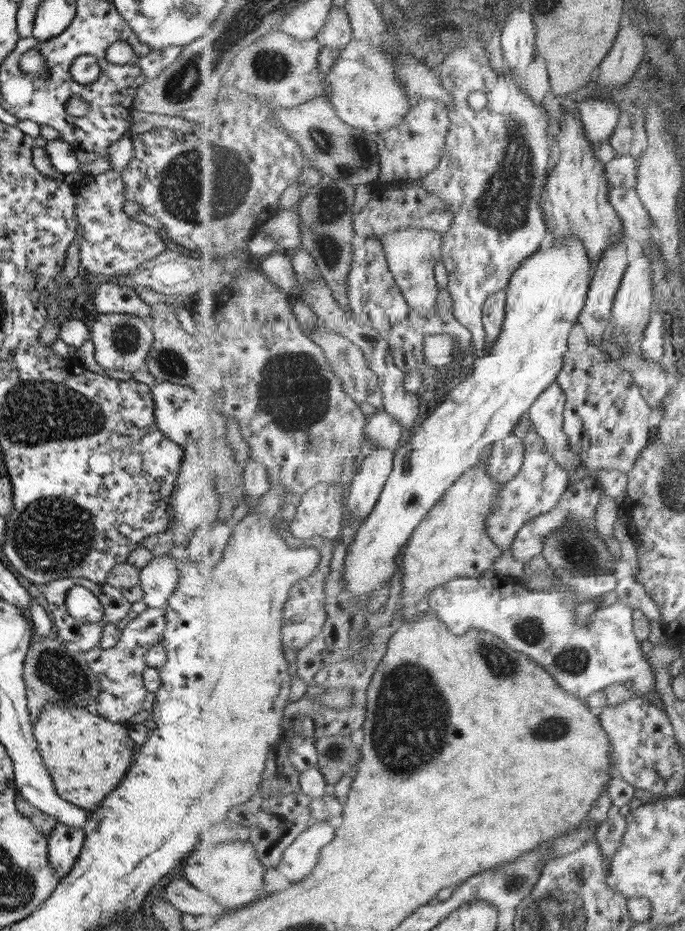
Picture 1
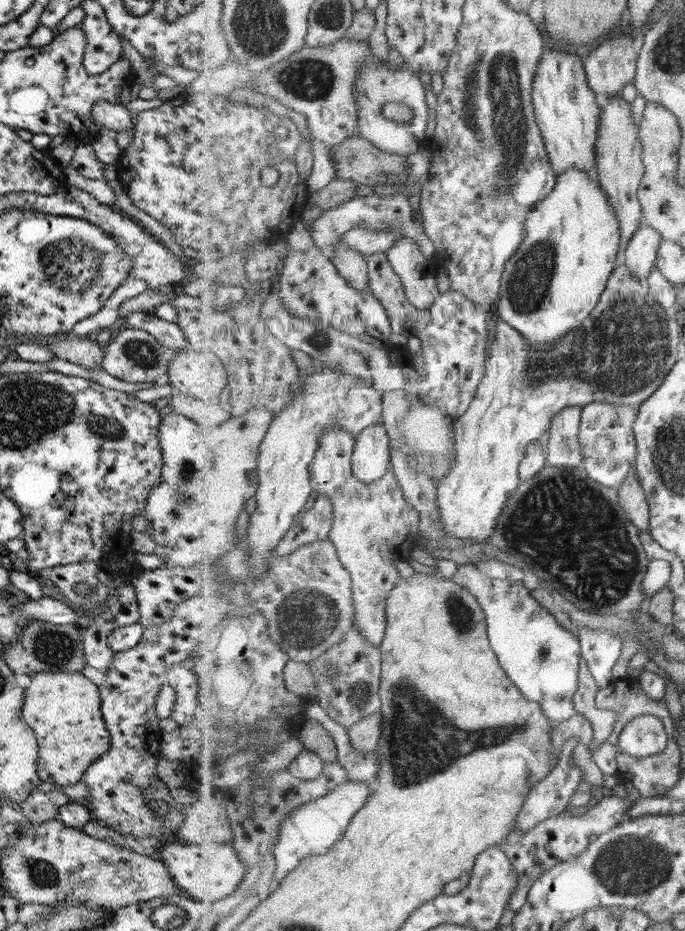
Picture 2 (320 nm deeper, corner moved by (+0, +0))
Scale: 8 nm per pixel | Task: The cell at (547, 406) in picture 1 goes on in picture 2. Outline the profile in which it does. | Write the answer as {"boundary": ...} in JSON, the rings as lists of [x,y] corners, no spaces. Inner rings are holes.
{"boundary":[[[579,405],[564,408],[551,422],[545,445],[546,463],[558,467],[583,466],[580,445],[580,422],[582,408]]]}

